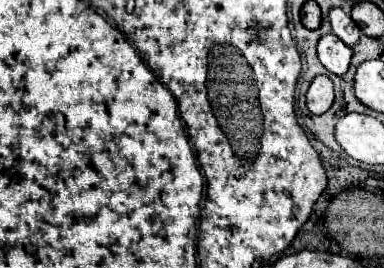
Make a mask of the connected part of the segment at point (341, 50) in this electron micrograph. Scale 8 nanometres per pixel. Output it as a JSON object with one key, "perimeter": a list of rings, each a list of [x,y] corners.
{"perimeter":[[[324,34],[318,40],[318,60],[328,72],[342,76],[350,66],[350,58],[352,50],[336,34]]]}

